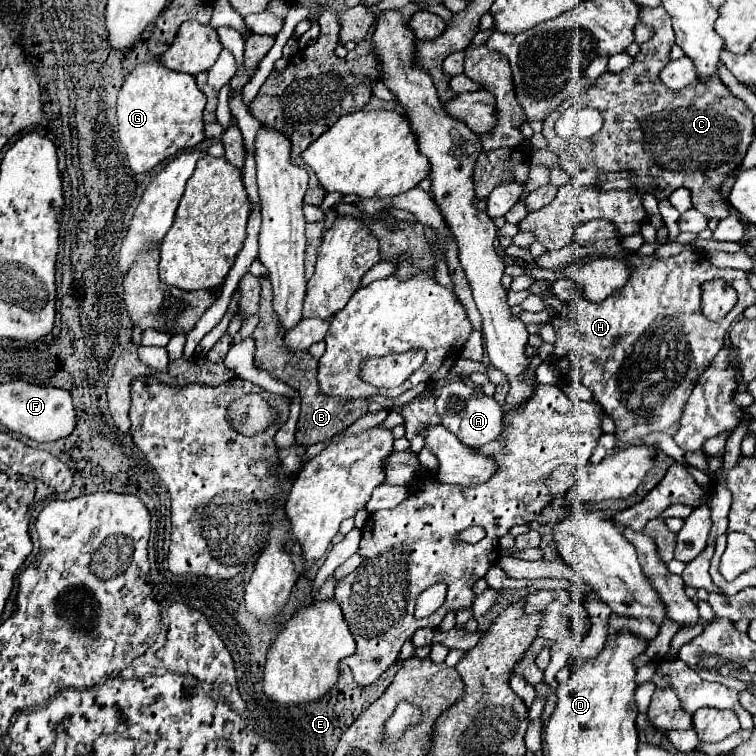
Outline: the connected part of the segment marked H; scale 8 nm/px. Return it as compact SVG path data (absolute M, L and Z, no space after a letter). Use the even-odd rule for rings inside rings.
M589 220L583 222L575 230L575 242L585 248L585 254L577 254L577 262L585 262L587 258L613 258L613 260L623 260L631 264L631 278L629 282L613 296L603 300L601 304L587 302L583 296L575 298L569 304L569 312L563 316L569 318L569 324L561 328L565 332L565 340L561 338L555 344L555 354L553 354L553 364L565 374L581 384L585 384L595 400L601 404L601 408L615 420L615 438L617 438L617 448L629 448L643 444L643 436L647 436L651 430L669 430L681 420L681 414L685 410L685 404L689 400L689 394L693 392L699 376L709 368L713 358L723 346L725 334L731 326L731 322L741 316L741 312L755 304L755 290L749 286L747 274L743 270L735 268L715 268L709 264L705 258L697 260L695 250L683 250L677 256L671 256L667 260L657 260L655 256L629 256L625 248L619 246L617 242L619 232L611 222L605 220ZM721 278L729 286L737 290L737 304L733 310L719 322L705 320L701 312L701 286L707 280Z

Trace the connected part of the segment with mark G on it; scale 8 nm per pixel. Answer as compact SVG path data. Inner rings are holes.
M149 62L137 66L127 80L123 82L117 98L117 132L121 146L127 152L129 168L133 172L145 174L151 168L155 168L159 162L193 148L199 144L205 134L203 134L203 108L205 108L205 94L197 88L195 78L191 74L181 74L181 72L171 72L163 68L159 62Z

